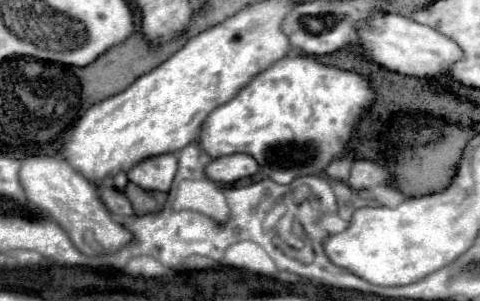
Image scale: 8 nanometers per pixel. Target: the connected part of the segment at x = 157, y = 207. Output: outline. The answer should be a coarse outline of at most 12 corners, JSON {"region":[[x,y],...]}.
{"region":[[127,184],[125,196],[139,216],[165,208],[165,192]]}

